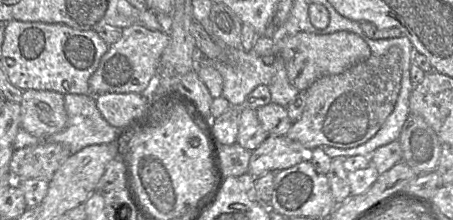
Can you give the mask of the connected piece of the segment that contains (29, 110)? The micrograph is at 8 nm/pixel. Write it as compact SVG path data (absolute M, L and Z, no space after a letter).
M28 89L22 93L21 128L44 140L67 125L64 95L50 90Z

